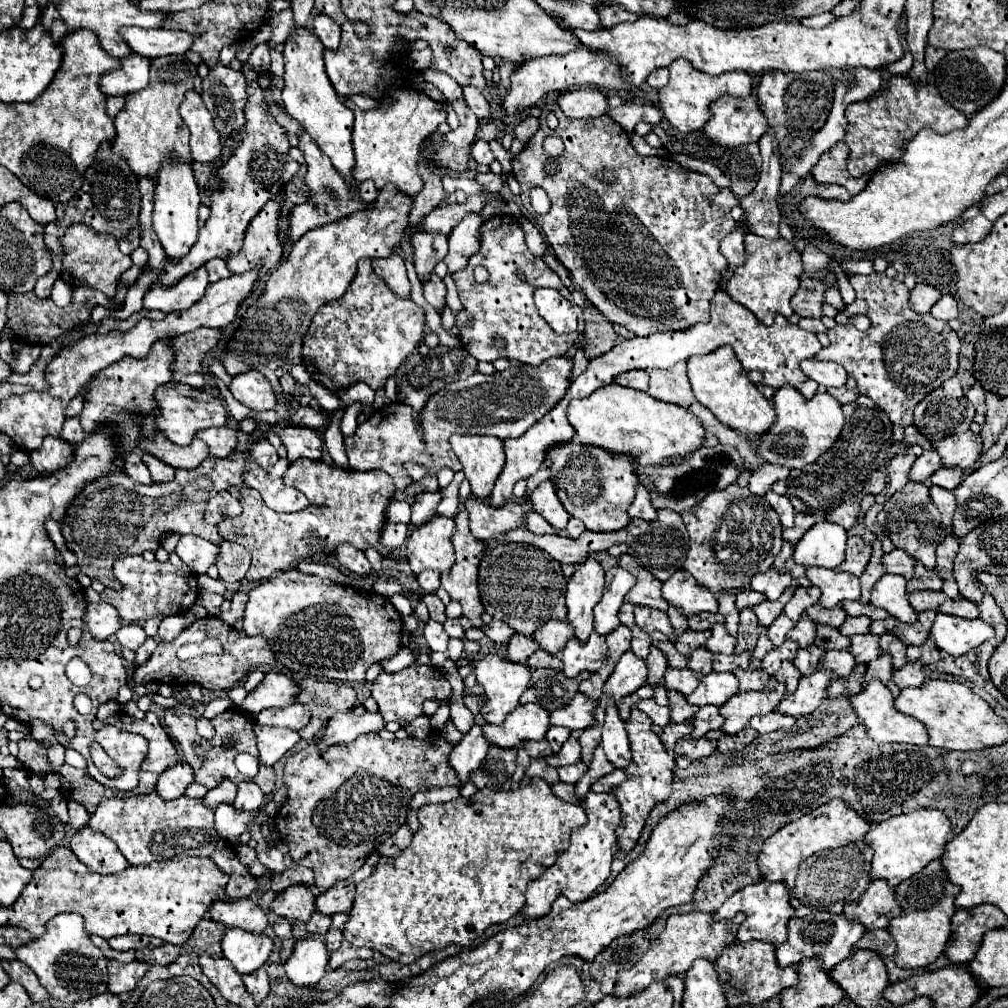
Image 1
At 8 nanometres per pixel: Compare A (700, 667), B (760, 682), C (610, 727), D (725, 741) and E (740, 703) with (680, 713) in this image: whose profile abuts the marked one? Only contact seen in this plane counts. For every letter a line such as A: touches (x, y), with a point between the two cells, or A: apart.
A: apart
B: apart
C: apart
D: apart
E: apart

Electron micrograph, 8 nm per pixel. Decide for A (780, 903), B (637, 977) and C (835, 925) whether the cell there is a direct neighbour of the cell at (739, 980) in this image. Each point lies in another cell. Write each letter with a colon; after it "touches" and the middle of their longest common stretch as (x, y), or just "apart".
A: touches (759, 940)
B: touches (723, 949)
C: touches (777, 961)

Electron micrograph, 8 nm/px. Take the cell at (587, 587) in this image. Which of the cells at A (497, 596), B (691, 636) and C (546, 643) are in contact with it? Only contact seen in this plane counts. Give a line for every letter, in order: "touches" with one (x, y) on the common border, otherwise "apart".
A: touches (565, 599)
B: apart
C: touches (571, 624)

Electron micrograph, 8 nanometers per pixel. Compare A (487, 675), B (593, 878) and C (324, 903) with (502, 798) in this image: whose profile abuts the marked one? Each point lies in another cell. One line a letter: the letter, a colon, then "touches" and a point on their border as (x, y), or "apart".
A: apart
B: touches (557, 857)
C: touches (353, 899)

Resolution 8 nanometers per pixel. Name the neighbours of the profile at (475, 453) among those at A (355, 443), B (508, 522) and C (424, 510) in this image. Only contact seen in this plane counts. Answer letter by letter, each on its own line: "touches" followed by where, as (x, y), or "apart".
A: touches (468, 434)
B: touches (479, 498)
C: apart

